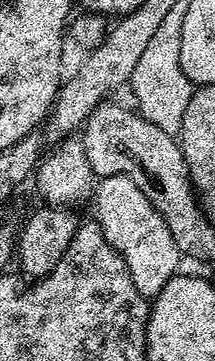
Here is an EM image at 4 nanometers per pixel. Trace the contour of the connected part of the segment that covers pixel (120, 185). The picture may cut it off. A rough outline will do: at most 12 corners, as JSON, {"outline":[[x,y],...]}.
{"outline":[[121,173],[95,182],[94,220],[145,299],[177,276],[180,248]]}

